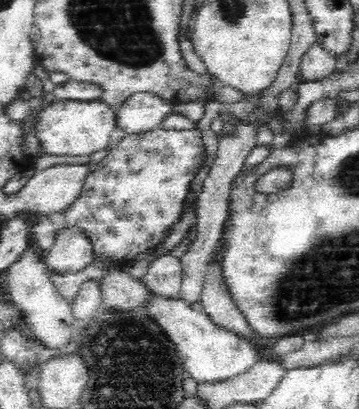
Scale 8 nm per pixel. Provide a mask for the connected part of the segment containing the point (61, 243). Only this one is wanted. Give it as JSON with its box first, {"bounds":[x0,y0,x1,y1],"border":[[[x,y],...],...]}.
{"bounds":[44,222,95,274],"border":[[[60,222],[55,243],[47,250],[44,263],[49,274],[81,271],[95,261],[93,242],[87,232],[77,226],[64,227]]]}

